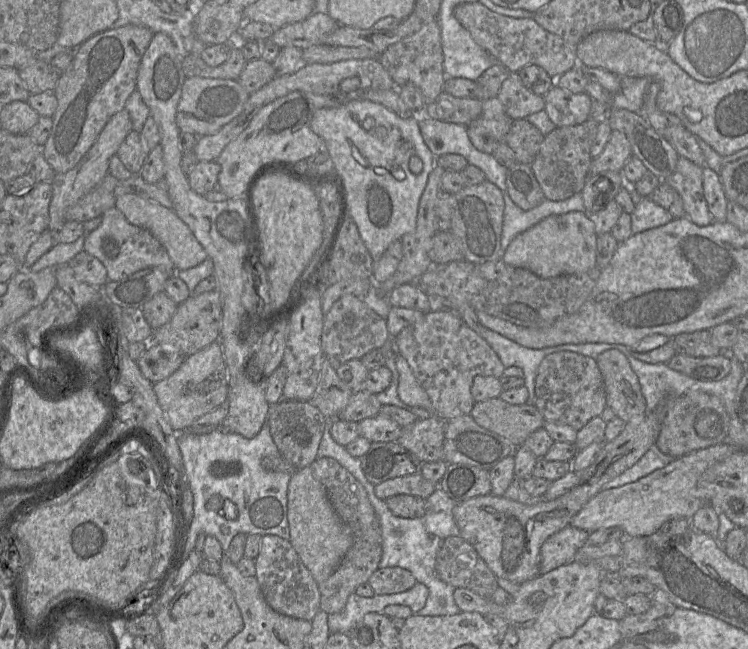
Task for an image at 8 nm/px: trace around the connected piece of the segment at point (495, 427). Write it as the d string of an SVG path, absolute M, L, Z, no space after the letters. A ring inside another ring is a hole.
M499 397L475 402L470 415L479 426L504 437L514 447L523 445L529 435L543 427L545 421L533 404L510 404Z

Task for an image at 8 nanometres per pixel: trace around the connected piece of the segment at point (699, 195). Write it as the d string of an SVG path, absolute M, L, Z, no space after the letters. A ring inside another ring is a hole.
M679 157L672 174L663 182L681 196L684 215L698 226L714 222L703 192L703 167L685 157Z

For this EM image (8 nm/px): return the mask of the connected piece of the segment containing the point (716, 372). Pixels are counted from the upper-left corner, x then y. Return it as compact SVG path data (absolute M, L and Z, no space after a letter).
M721 352L711 357L692 357L676 353L667 363L670 368L700 381L718 381L731 370L731 360Z

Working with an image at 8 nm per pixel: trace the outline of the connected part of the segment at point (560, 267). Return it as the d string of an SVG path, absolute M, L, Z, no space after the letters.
M572 211L551 215L525 232L516 236L506 248L502 260L508 266L528 269L540 278L552 278L561 275L580 274L596 267L597 233L589 218L590 213Z

